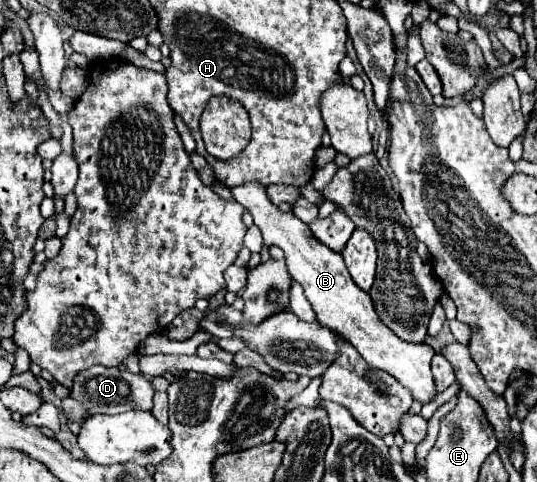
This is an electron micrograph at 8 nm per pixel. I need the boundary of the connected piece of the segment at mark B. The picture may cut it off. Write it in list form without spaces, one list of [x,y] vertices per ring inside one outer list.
[[[246,183],[246,185],[238,185],[238,187],[230,187],[230,193],[232,193],[234,201],[244,205],[252,213],[254,225],[262,233],[262,245],[264,247],[276,245],[284,251],[288,273],[302,285],[312,309],[316,313],[316,319],[322,325],[336,329],[342,337],[346,337],[356,347],[356,351],[362,355],[362,359],[366,363],[370,363],[374,369],[382,369],[382,371],[390,373],[392,377],[396,377],[404,387],[408,387],[412,391],[412,397],[416,401],[430,403],[436,395],[434,377],[430,371],[430,361],[434,357],[434,349],[426,343],[408,343],[408,341],[402,341],[400,337],[396,337],[376,315],[370,295],[352,281],[352,277],[342,261],[342,255],[328,249],[326,245],[322,245],[312,235],[310,227],[304,225],[292,211],[282,213],[268,199],[264,185]]]

